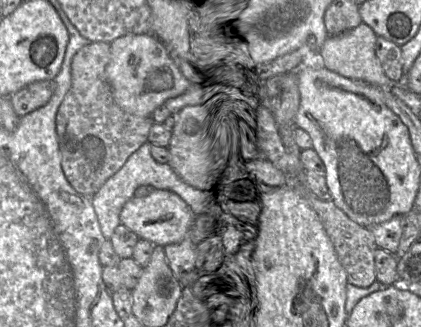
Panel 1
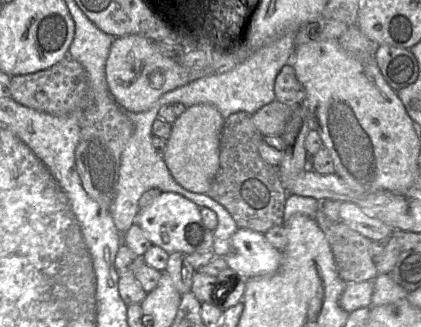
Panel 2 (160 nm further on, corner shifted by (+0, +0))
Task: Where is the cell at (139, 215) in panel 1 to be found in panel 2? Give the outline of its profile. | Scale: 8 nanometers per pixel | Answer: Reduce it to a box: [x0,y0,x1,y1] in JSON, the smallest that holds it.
[136,192,213,254]

